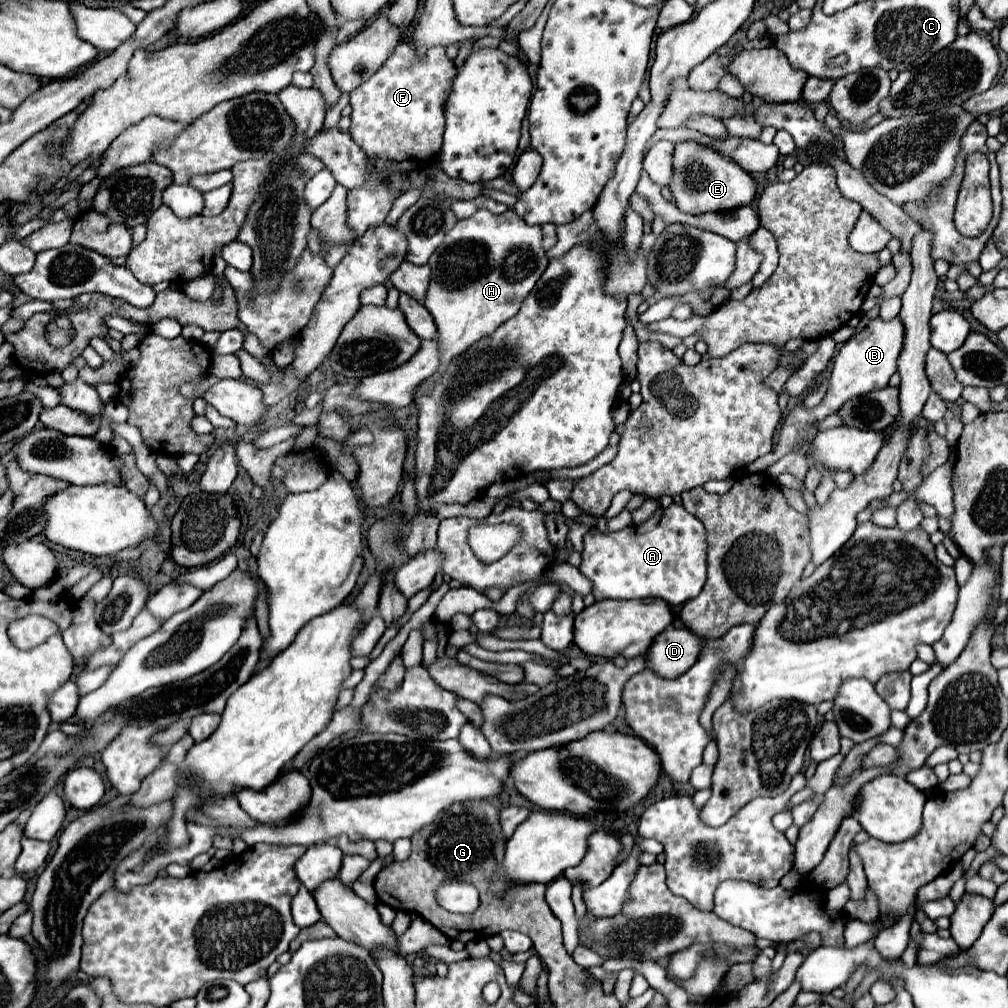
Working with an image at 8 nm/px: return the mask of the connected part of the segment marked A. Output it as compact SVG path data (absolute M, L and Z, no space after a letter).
M670 504L668 508L658 508L646 522L642 524L632 524L624 530L618 530L618 532L610 532L610 534L602 534L598 532L596 528L590 530L586 536L584 536L584 550L582 550L582 564L580 564L580 572L592 582L592 594L596 598L596 602L600 600L606 600L606 598L614 598L614 600L634 600L634 598L662 598L666 602L670 602L672 606L680 606L692 598L696 598L700 592L702 592L702 586L706 582L706 550L708 550L708 542L706 542L706 530L704 530L704 524L694 518L692 514L688 514L684 510L682 504Z

